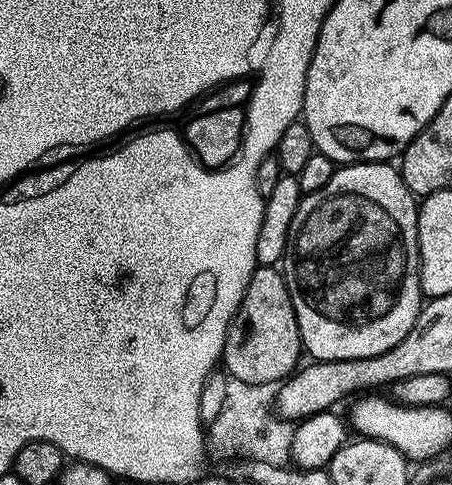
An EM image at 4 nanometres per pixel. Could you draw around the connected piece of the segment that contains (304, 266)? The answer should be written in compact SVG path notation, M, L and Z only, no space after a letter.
M390 163L343 166L335 170L332 181L328 181L320 193L303 198L296 221L292 221L284 274L290 300L296 309L302 346L313 362L380 357L410 336L424 306L418 243L419 208L416 196L402 179L401 170Z

